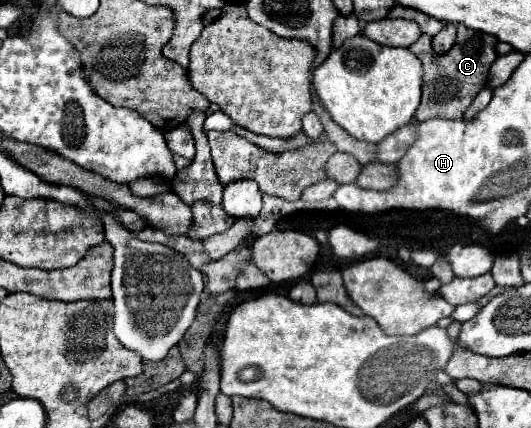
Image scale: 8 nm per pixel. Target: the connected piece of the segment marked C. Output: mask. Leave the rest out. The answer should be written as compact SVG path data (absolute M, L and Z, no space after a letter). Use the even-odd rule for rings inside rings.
M458 26L458 40L446 54L434 54L432 50L432 38L422 34L410 50L422 60L424 76L422 76L422 102L416 110L416 120L424 122L428 118L448 118L448 120L460 120L476 94L486 88L488 74L492 62L498 58L496 52L498 38L492 38L490 34L468 30L466 26Z

